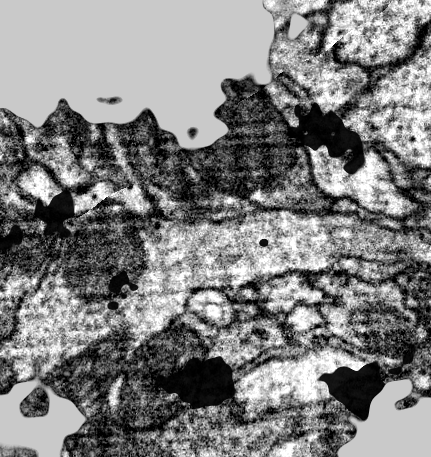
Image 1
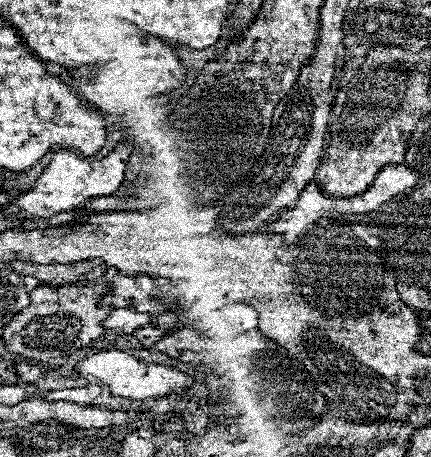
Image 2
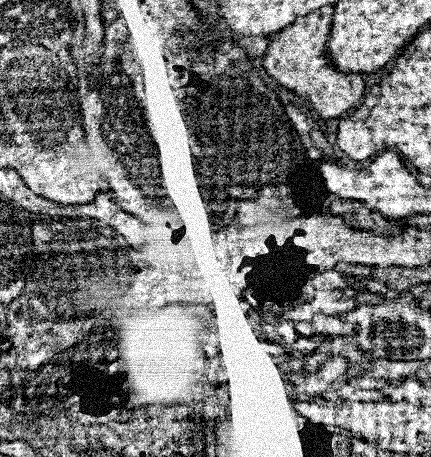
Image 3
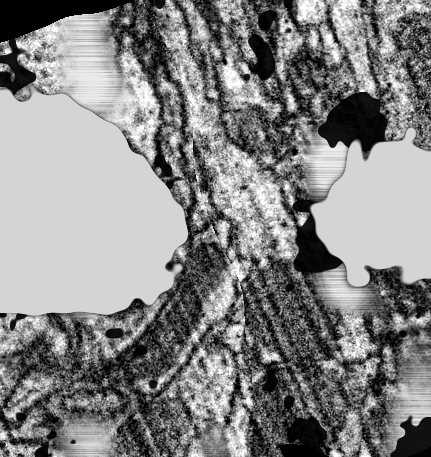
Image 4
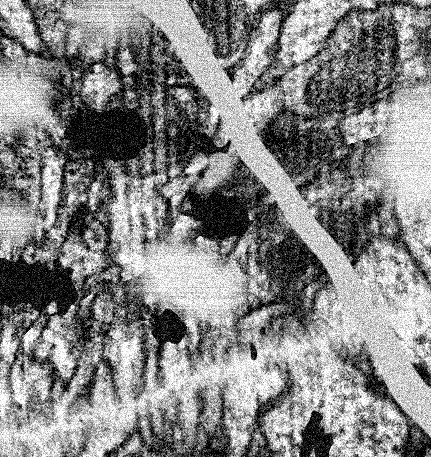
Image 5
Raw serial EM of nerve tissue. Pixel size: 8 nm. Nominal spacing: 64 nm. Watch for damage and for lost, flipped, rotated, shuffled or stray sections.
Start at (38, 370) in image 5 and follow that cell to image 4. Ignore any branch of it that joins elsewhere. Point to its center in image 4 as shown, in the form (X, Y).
(309, 8)

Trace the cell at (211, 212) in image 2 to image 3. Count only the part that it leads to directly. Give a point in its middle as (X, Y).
(247, 215)

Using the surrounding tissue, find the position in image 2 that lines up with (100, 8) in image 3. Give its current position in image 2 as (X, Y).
(325, 13)

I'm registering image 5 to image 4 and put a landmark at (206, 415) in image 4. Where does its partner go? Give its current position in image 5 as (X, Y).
(282, 82)

